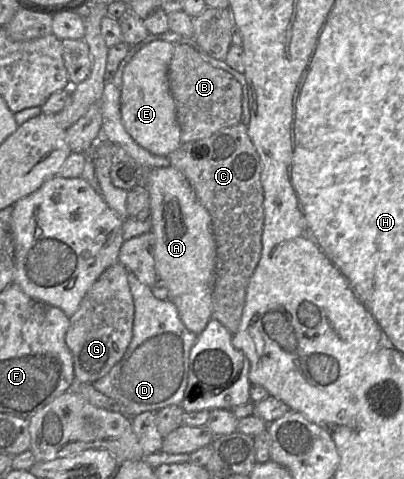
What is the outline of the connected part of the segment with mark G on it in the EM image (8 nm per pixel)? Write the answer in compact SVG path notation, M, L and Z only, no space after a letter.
M116 262L106 268L69 318L66 344L73 356L75 381L92 384L122 358L132 339L134 303L127 269Z

